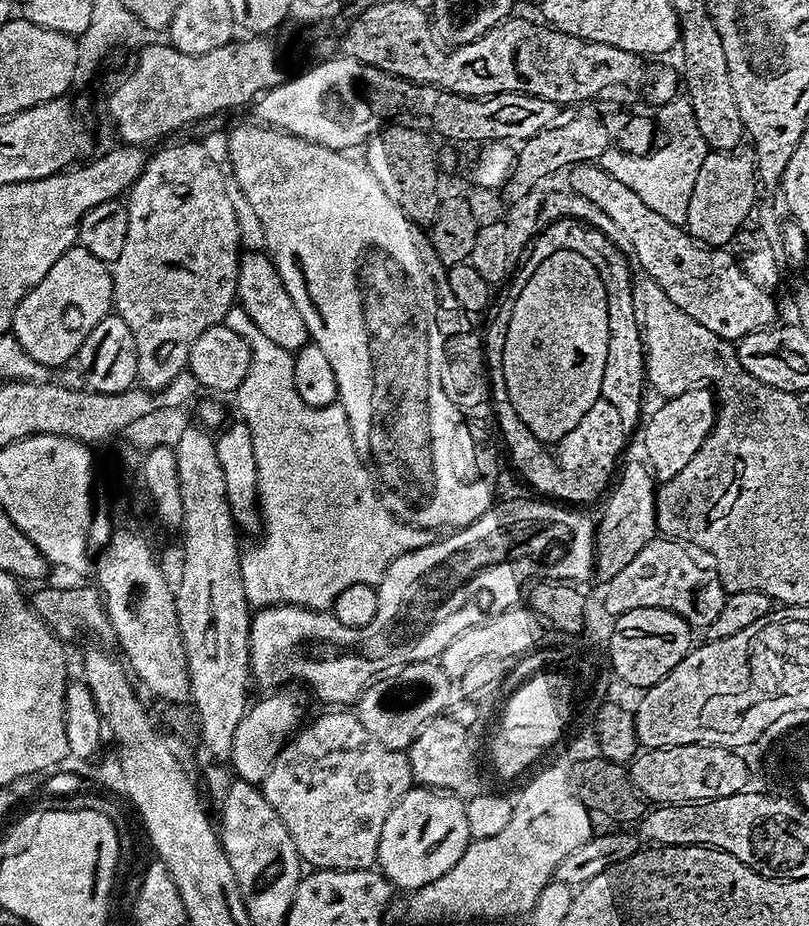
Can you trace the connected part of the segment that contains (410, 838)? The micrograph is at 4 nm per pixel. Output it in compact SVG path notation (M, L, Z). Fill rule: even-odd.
M423 786L409 788L390 810L378 846L378 868L397 889L415 890L442 878L470 843L465 801L460 797Z

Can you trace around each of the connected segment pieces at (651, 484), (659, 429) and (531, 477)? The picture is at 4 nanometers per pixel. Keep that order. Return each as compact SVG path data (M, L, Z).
M632 460L625 466L624 473L622 472L623 468L607 497L608 505L604 508L604 517L598 520L594 538L596 563L594 572L597 577L601 576L601 581L604 582L612 580L614 574L622 574L622 569L633 560L634 554L638 554L642 546L646 546L658 536L656 527L658 484L649 465Z
M692 386L689 392L684 392L681 396L676 396L673 400L668 400L652 417L648 420L648 425L644 428L644 452L647 463L654 473L655 479L660 482L673 480L698 454L702 442L711 434L718 419L718 404L713 393L707 392L707 387Z
M506 388L491 390L491 405L494 409L495 427L504 435L504 444L508 447L509 454L512 455L513 466L538 491L545 492L545 494L540 494L556 502L567 502L572 506L580 506L583 500L592 500L600 495L603 497L609 491L614 480L614 473L617 471L616 459L619 458L628 436L628 429L618 410L616 410L616 436L592 436L592 434L588 436L586 430L578 430L578 436L564 437L553 447L556 449L551 452L548 449L551 447L546 446L545 441L539 440L520 421L514 406L510 403L510 394Z

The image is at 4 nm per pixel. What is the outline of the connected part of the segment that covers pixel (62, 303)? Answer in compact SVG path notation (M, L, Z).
M73 246L50 266L46 278L14 310L11 333L37 364L64 364L87 345L88 336L113 311L112 269L85 248Z

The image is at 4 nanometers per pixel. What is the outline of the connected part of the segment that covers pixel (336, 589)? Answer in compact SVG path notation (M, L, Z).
M234 306L228 312L226 321L228 328L234 330L248 341L248 349L252 351L252 362L250 370L246 370L246 378L242 386L234 393L236 404L240 407L239 419L244 421L250 428L255 446L256 465L258 466L258 508L262 513L262 529L264 528L264 541L257 546L253 552L245 551L241 555L242 578L245 582L245 594L248 602L252 606L299 606L301 608L311 608L313 610L328 610L336 603L336 596L346 590L346 586L355 584L379 585L380 579L384 576L385 570L394 563L402 554L413 552L415 548L420 548L423 544L429 543L430 536L423 528L414 528L404 521L396 519L392 511L378 495L378 489L368 469L360 460L360 455L356 453L356 447L352 441L352 431L348 425L348 415L342 405L337 402L325 408L311 408L298 398L298 390L294 386L294 366L293 357L282 346L274 346L262 330L254 324L254 318L246 312L243 306Z

